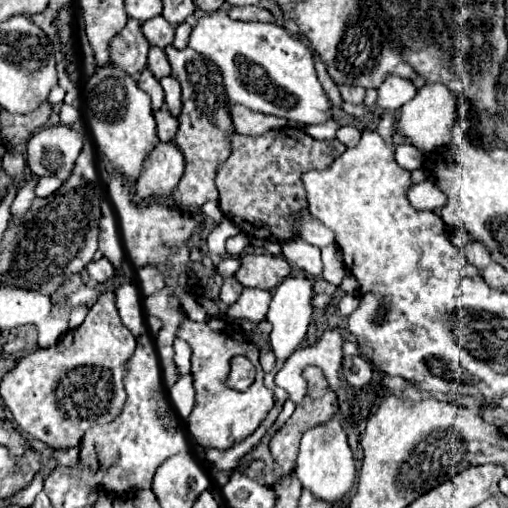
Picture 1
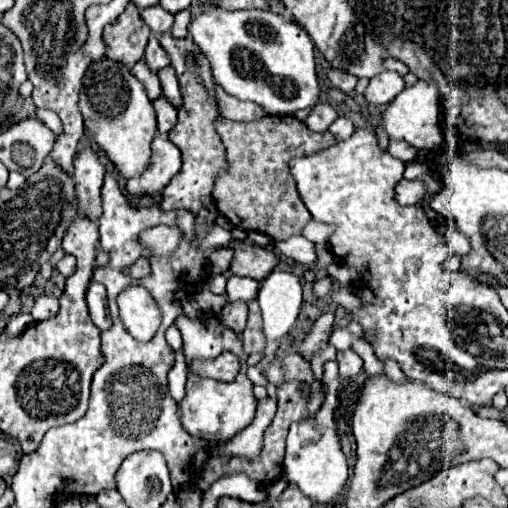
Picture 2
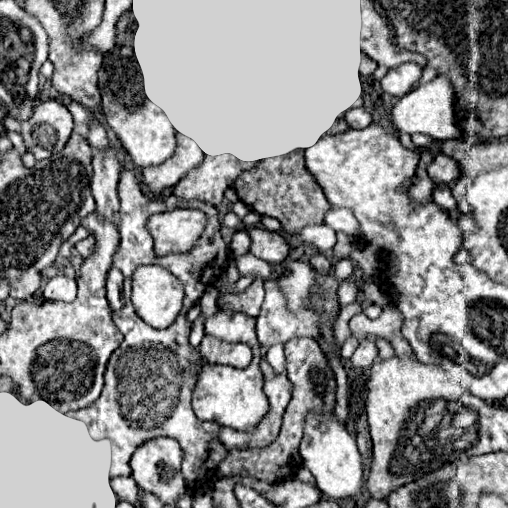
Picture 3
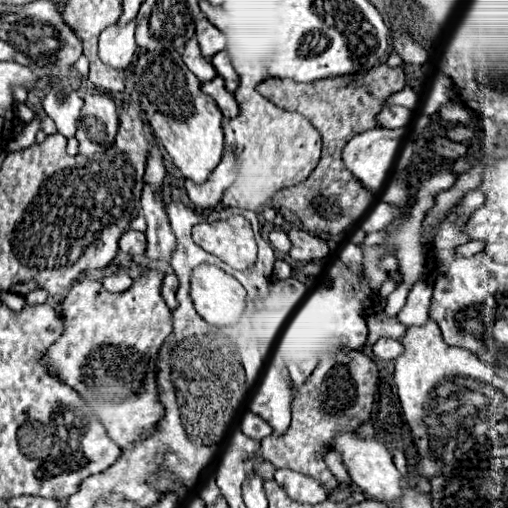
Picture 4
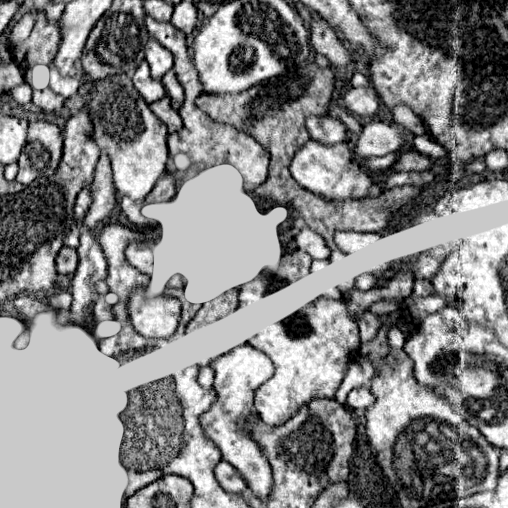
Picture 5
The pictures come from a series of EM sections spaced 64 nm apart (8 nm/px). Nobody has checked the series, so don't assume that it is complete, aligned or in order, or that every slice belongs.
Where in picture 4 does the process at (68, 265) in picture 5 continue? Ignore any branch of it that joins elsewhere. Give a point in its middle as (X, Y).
(135, 243)

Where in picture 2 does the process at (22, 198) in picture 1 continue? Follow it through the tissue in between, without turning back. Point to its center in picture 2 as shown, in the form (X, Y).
(1, 173)

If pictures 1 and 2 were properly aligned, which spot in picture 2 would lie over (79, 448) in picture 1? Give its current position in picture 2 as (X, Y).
(43, 444)

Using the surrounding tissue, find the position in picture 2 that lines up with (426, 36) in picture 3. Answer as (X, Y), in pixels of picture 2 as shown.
(405, 46)

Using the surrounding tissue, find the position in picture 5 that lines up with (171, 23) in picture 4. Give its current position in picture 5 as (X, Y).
(123, 45)

